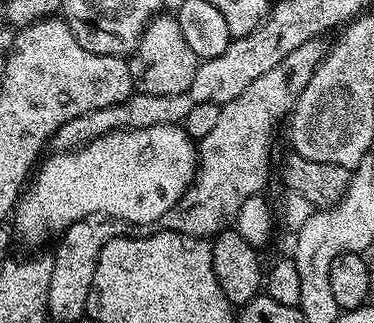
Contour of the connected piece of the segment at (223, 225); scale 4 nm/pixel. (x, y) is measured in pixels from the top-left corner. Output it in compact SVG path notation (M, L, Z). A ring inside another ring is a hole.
M325 39L309 40L304 42L304 46L299 46L297 50L292 50L268 74L256 78L248 90L241 92L238 97L232 98L232 102L222 105L220 110L220 122L216 122L216 127L208 134L208 138L197 141L198 149L198 173L194 175L194 183L190 189L178 199L178 204L168 214L164 214L160 224L163 229L172 232L183 232L186 236L196 236L199 238L213 238L219 232L225 232L235 223L240 208L244 205L244 200L259 195L263 191L266 179L270 176L270 147L274 144L274 131L278 128L278 123L285 121L294 110L294 103L298 96L308 86L314 71L320 66L320 62L326 57L328 44Z

